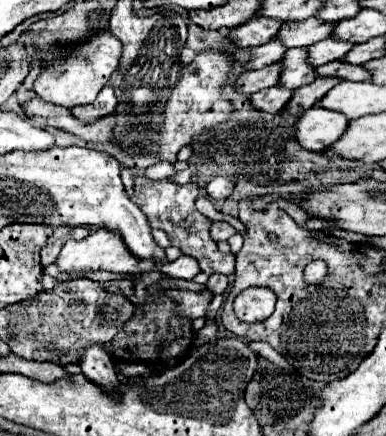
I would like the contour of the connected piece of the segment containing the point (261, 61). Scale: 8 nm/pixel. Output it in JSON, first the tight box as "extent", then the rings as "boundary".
{"extent":[245,41,287,69],"boundary":[[[269,41],[265,45],[259,45],[259,47],[253,47],[251,49],[251,59],[249,63],[245,65],[245,69],[261,69],[265,65],[271,65],[271,63],[277,63],[283,53],[287,49],[279,43],[279,41]]]}

